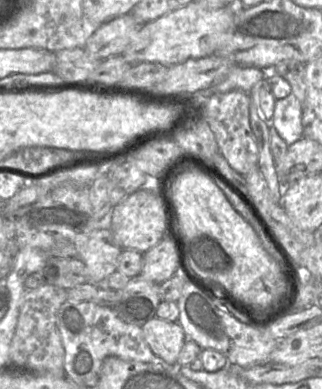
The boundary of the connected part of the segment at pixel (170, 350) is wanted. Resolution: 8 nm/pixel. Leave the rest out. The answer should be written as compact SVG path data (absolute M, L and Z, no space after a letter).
M154 317L143 326L143 338L153 354L170 364L177 364L186 335L178 322Z

